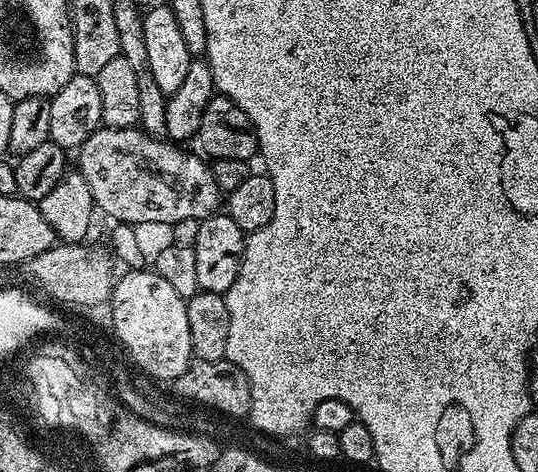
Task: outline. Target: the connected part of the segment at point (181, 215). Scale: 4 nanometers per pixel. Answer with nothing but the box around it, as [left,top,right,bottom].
[76,126,223,225]

